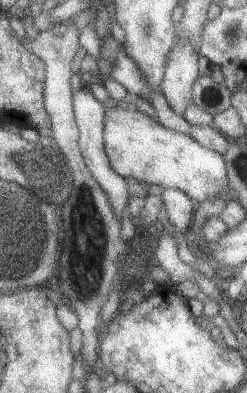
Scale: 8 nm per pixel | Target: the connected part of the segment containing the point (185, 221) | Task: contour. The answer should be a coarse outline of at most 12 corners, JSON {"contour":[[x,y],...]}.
{"contour":[[185,191],[162,196],[170,222],[185,233],[201,203]]}

